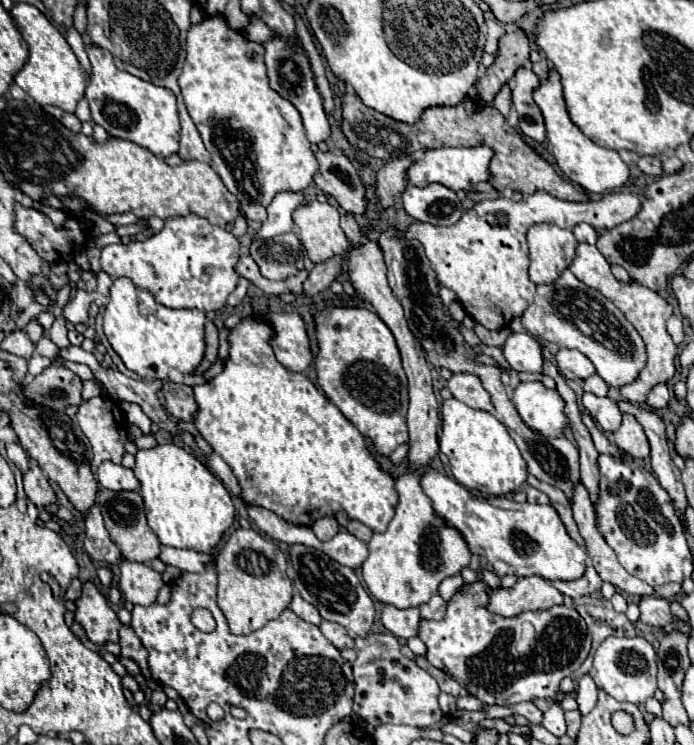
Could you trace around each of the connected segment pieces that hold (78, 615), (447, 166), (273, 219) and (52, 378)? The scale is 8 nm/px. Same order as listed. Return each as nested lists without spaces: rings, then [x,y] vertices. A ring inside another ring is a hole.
[[[93,581],[83,583],[81,597],[75,601],[75,621],[83,627],[89,641],[99,647],[119,641],[121,621]]]
[[[487,145],[465,147],[465,149],[439,147],[439,149],[427,151],[425,157],[415,161],[411,165],[411,169],[407,171],[407,177],[417,187],[427,187],[431,183],[441,183],[451,191],[475,191],[477,183],[487,183],[489,181],[489,177],[491,177],[491,173],[489,173],[491,159],[493,159],[493,149],[489,149]]]
[[[281,191],[275,195],[275,199],[267,207],[267,221],[261,225],[259,231],[255,231],[253,237],[259,239],[271,239],[275,235],[293,231],[293,211],[307,199],[303,191]]]
[[[51,365],[41,375],[37,375],[31,385],[23,385],[23,387],[31,403],[39,403],[55,411],[63,411],[69,405],[81,403],[83,383],[79,375],[59,365]]]

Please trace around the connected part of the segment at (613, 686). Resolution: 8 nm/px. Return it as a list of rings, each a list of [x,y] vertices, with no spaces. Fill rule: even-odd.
[[[607,637],[593,659],[593,679],[597,687],[603,687],[617,701],[629,701],[635,705],[645,703],[657,691],[657,665],[651,643],[643,637]]]

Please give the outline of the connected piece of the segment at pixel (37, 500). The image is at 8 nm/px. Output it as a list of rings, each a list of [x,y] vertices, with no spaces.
[[[33,465],[23,475],[23,485],[25,485],[27,497],[37,505],[37,509],[45,509],[45,507],[57,503],[57,497],[55,497],[53,487],[49,485],[45,473],[37,465]]]

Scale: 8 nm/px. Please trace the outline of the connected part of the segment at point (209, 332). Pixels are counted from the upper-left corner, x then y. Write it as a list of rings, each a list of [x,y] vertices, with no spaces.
[[[213,321],[205,323],[205,359],[209,359],[211,363],[217,359],[217,351],[219,351],[219,339],[217,339],[217,327]]]

